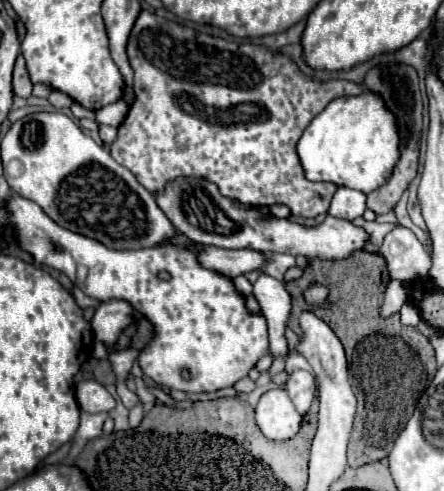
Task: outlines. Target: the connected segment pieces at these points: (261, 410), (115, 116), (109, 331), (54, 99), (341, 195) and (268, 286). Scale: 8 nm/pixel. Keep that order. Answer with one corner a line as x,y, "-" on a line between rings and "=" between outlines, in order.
279,387
261,395
255,407
255,421
267,439
285,441
299,431
301,415
295,411
287,391
=
119,99
119,101
115,101
115,103
111,103
111,105
105,105
105,107
101,107
99,111
95,111
95,113
97,113
97,123
117,127
117,125
123,123
127,111
129,111
127,103
125,103
123,99
=
113,299
101,303
91,319
95,339
105,345
111,345
111,341
115,341
115,337
119,337
119,333
127,329
127,325
131,325
131,313
133,307
127,301
=
53,91
53,93
49,95
49,103
51,103
53,107
57,107
57,109
63,109
63,107
69,107
69,105
73,103
73,99
71,99
69,95
61,93
61,91
=
339,187
331,199
331,207
329,207
329,215
337,217
337,219
347,219
353,221
357,217
361,217
365,211
365,193
355,191
355,189
347,189
347,187
=
269,275
253,283
253,297
257,299
261,313
269,325
269,353
273,359
277,359
289,351
285,329
291,313
291,297
285,291
285,283

